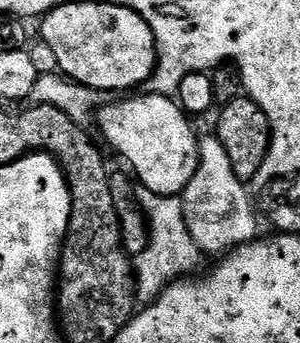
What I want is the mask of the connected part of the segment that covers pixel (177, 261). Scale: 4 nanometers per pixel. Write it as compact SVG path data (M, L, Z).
M140 186L136 190L136 201L148 219L149 230L147 248L134 260L136 294L141 301L151 302L177 280L191 277L200 264L202 253L188 229L184 201L180 196L155 196L149 188Z

